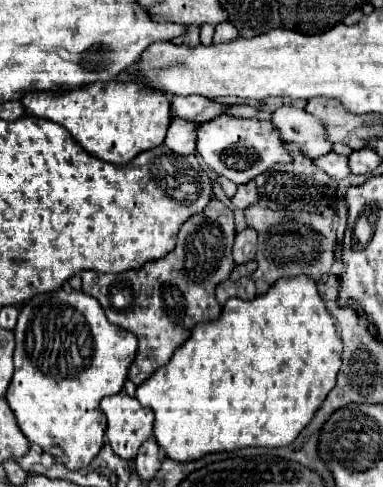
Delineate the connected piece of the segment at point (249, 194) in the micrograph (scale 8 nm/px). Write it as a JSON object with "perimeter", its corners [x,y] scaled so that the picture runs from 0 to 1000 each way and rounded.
{"perimeter":[[[645,374],[645,378],[624,378],[619,382],[619,394],[603,407],[603,415],[608,415],[614,427],[629,427],[634,431],[634,427],[666,419],[671,407],[676,402],[671,402],[671,390],[666,390],[666,374]]]}

